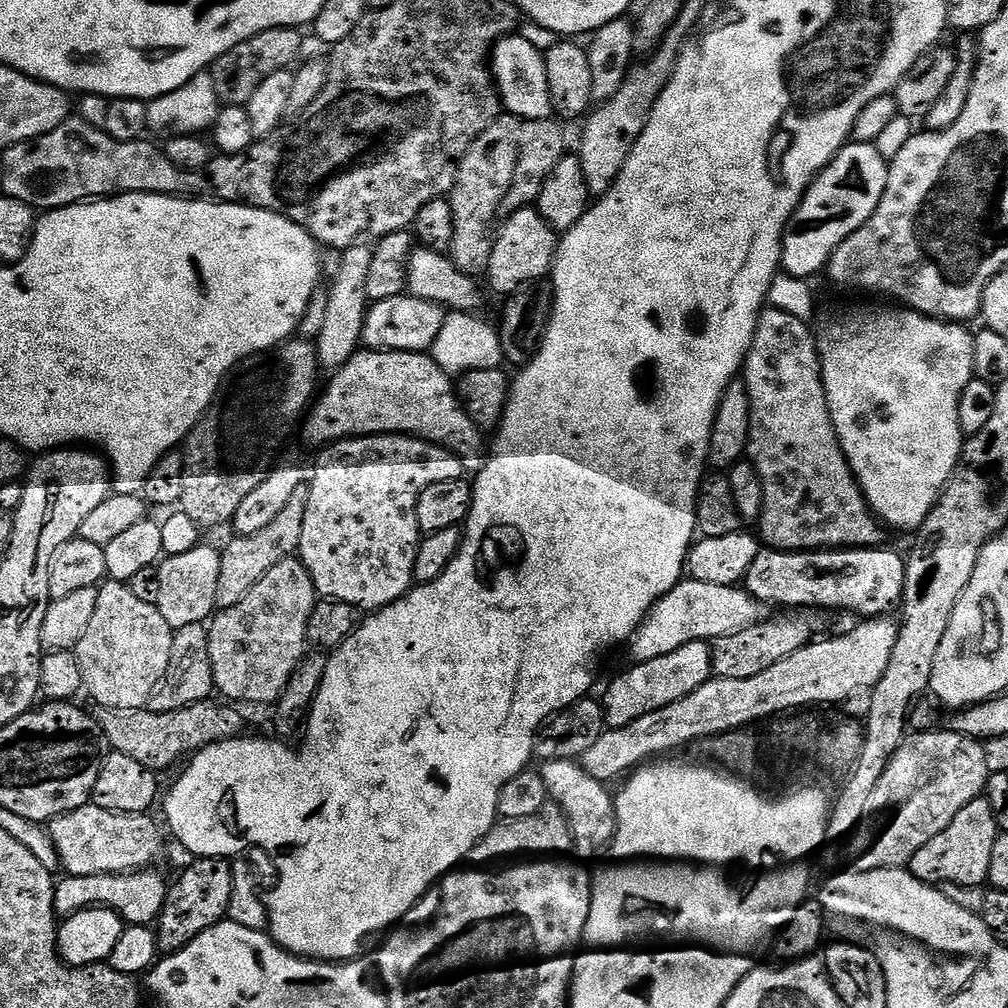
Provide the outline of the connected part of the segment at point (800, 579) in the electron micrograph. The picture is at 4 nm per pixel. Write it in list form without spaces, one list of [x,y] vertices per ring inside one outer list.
[[[764,546],[745,574],[742,587],[765,606],[781,604],[784,610],[845,608],[848,612],[857,612],[860,618],[886,616],[899,609],[906,582],[905,557],[886,549],[877,546],[783,552]]]

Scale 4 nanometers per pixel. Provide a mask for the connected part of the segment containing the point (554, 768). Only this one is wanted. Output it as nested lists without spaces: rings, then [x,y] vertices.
[[[550,760],[539,769],[540,777],[546,782],[546,790],[551,803],[559,805],[568,819],[572,834],[572,852],[584,860],[592,860],[604,851],[609,851],[610,845],[616,838],[616,802],[613,793],[608,793],[609,785],[598,778],[586,774],[586,770],[574,760]]]

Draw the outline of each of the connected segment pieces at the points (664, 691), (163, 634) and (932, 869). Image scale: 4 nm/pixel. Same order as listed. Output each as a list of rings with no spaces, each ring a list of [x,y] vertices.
[[[707,640],[686,642],[686,646],[678,646],[678,650],[670,654],[641,664],[633,663],[631,667],[614,677],[602,695],[604,722],[608,728],[630,726],[630,722],[638,722],[638,718],[654,714],[654,710],[662,710],[662,706],[670,706],[670,702],[678,702],[678,698],[686,698],[686,694],[694,694],[698,686],[713,677],[712,646]]]
[[[108,582],[98,591],[98,606],[94,606],[94,618],[90,618],[90,627],[82,634],[82,642],[74,650],[78,666],[84,679],[83,691],[92,695],[92,700],[104,710],[147,709],[148,700],[154,694],[158,682],[164,680],[170,666],[170,654],[174,646],[174,629],[168,625],[166,618],[150,602],[141,602],[130,594],[127,583]]]
[[[983,798],[970,802],[954,817],[954,822],[930,838],[918,854],[914,854],[910,871],[914,878],[924,884],[939,886],[942,883],[954,883],[960,887],[981,887],[988,879],[990,870],[990,854],[994,854],[994,842],[998,829],[994,822],[994,810],[990,810],[990,802]]]

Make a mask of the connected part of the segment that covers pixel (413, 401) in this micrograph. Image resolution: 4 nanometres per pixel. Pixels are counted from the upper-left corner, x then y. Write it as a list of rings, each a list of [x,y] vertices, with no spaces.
[[[358,350],[341,368],[331,373],[332,381],[323,385],[318,399],[311,405],[304,424],[304,436],[312,444],[327,446],[337,440],[354,436],[383,436],[403,434],[419,436],[467,458],[480,448],[482,433],[478,425],[466,414],[460,402],[457,385],[449,373],[443,372],[428,352],[364,352]]]

